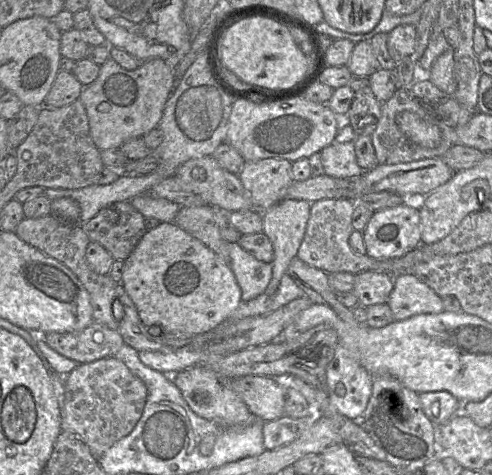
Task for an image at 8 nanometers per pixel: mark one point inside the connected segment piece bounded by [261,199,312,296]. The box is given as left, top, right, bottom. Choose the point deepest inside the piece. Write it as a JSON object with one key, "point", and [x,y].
{"point":[285,223]}

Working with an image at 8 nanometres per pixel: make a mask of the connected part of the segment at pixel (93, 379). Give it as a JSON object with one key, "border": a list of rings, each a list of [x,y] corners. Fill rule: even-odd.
{"border":[[[116,358],[80,364],[64,377],[61,430],[73,433],[99,459],[117,441],[135,428],[147,400],[147,387]]]}

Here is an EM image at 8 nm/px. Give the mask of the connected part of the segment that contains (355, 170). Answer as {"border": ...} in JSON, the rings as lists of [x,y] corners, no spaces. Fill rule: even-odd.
{"border":[[[332,142],[321,152],[325,174],[334,178],[361,176],[364,171],[357,163],[353,142]]]}

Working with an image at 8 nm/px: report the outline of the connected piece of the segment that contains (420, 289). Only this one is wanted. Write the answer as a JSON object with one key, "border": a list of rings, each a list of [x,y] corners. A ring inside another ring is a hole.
{"border":[[[413,274],[394,277],[394,289],[387,304],[397,321],[414,315],[438,314],[445,311],[442,297]]]}

